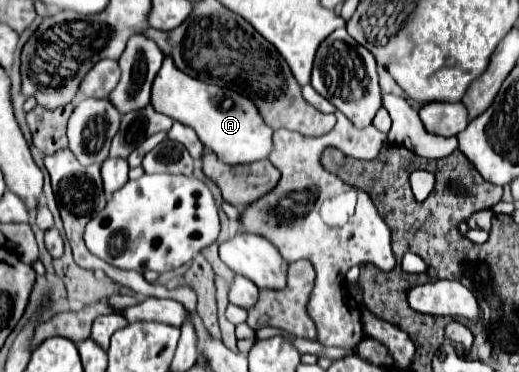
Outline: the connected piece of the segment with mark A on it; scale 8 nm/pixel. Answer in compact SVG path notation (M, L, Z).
M170 55L164 57L162 69L158 71L152 85L152 107L154 111L168 115L182 125L188 125L196 131L198 139L206 149L218 155L220 161L228 165L252 163L258 159L268 159L272 147L272 129L262 123L258 109L250 99L238 95L236 91L222 89L218 85L202 83L186 73L182 73Z

